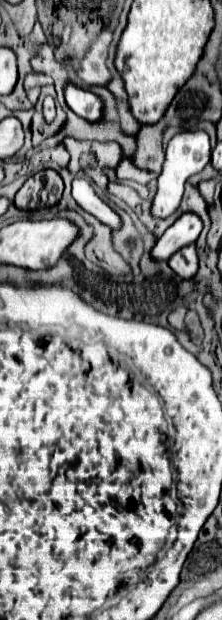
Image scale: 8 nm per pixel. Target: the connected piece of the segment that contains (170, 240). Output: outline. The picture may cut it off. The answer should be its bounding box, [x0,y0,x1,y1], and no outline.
[151,212,203,260]

